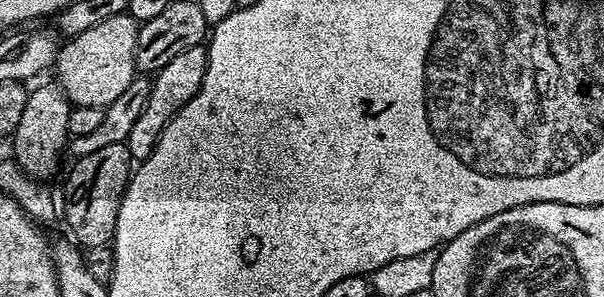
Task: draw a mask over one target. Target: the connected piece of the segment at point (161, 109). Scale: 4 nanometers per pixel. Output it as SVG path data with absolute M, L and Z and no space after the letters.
M204 44L179 51L179 55L175 55L175 59L171 59L171 63L167 63L157 70L149 86L147 103L143 107L139 119L135 119L135 127L131 127L131 135L127 142L129 154L133 157L134 162L140 163L149 158L154 145L157 144L157 138L165 130L167 122L199 91L206 71L207 49Z

